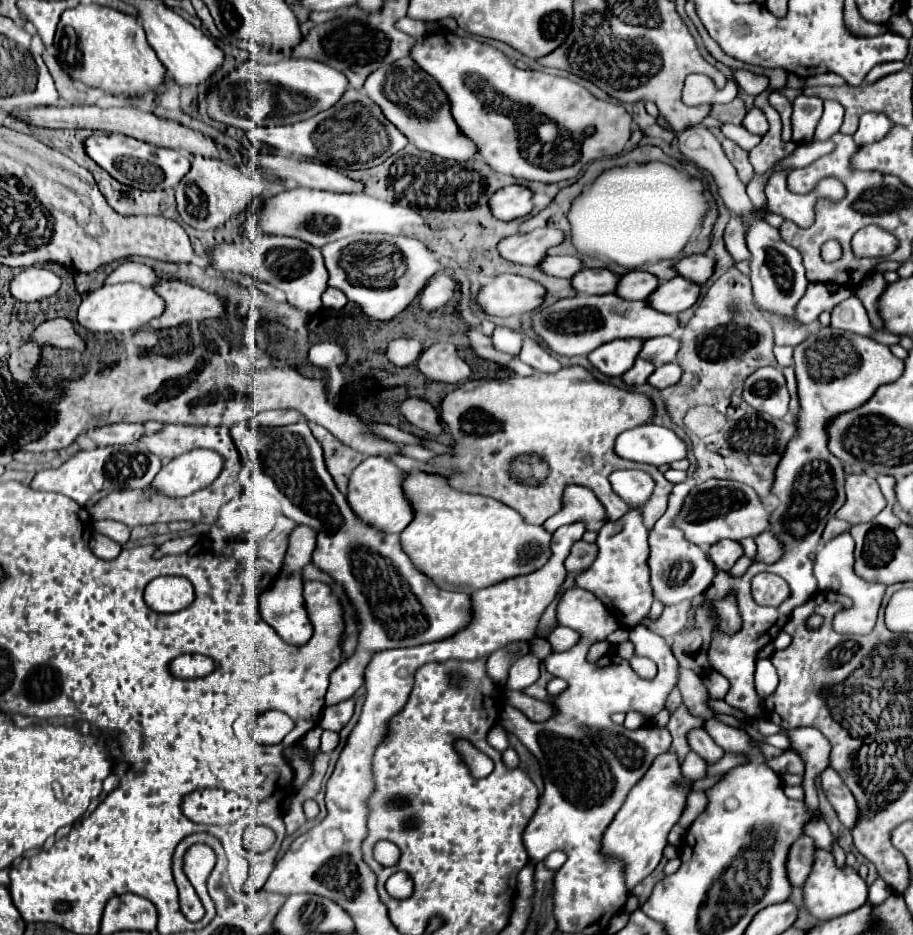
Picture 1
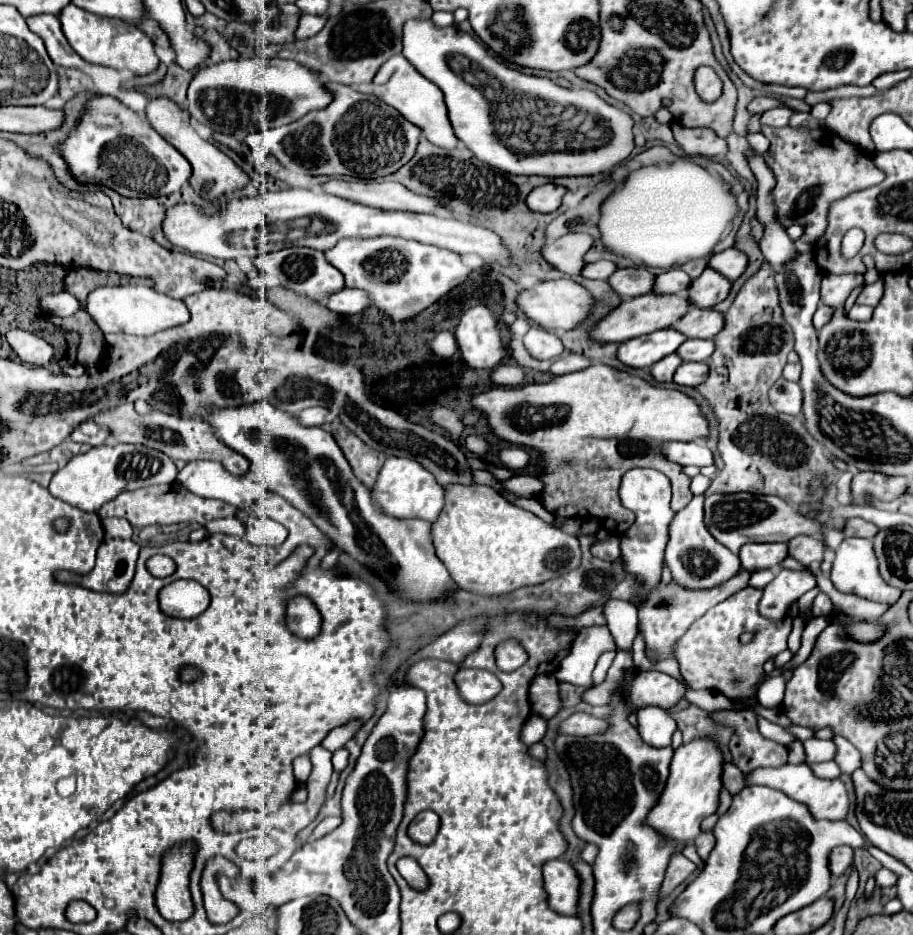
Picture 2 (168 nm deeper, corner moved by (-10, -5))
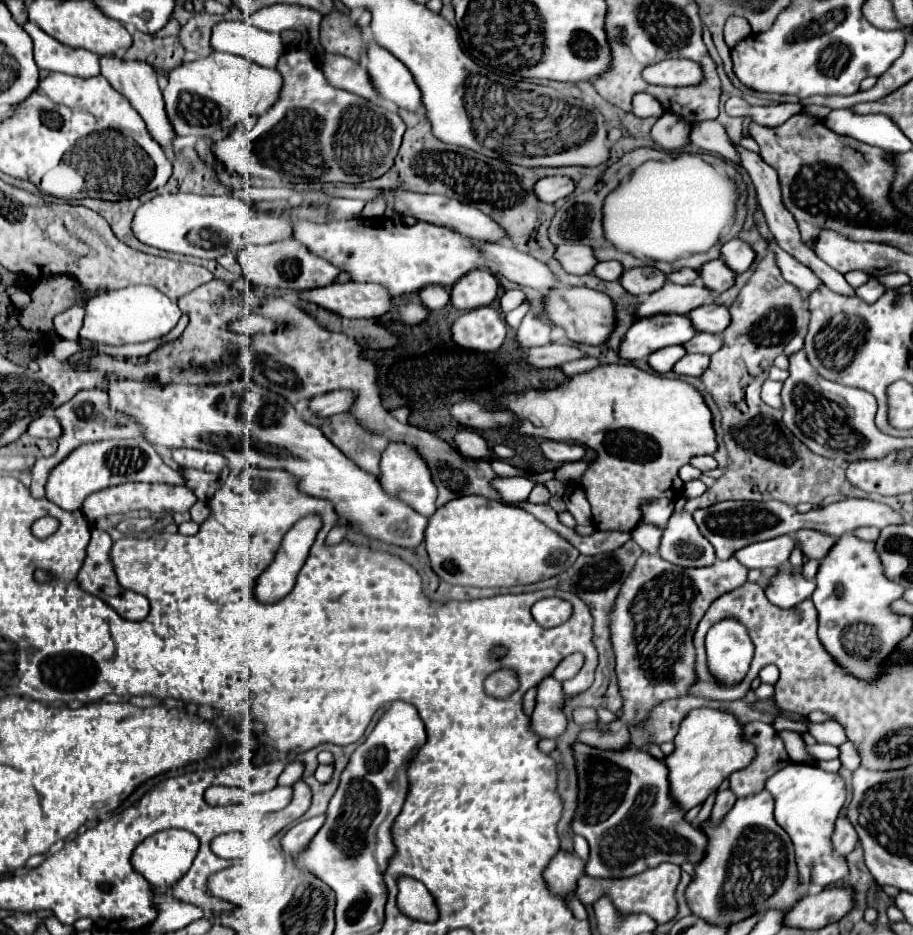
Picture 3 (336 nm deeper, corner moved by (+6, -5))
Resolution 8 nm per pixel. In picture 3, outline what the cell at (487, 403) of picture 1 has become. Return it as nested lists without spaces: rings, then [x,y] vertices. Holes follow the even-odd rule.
[[[602,365],[590,373],[582,373],[582,375],[574,375],[568,379],[568,383],[562,383],[560,387],[552,389],[552,391],[524,391],[524,393],[518,393],[518,395],[506,395],[498,401],[504,409],[510,409],[512,413],[516,413],[520,417],[520,433],[522,435],[532,435],[532,437],[542,437],[542,439],[552,439],[552,441],[572,441],[572,443],[580,443],[580,445],[586,445],[590,449],[594,449],[598,453],[598,459],[592,461],[590,469],[584,473],[584,477],[580,479],[580,485],[584,487],[586,491],[586,497],[592,505],[592,521],[594,521],[594,527],[598,531],[630,531],[638,525],[640,521],[640,513],[642,513],[642,505],[644,501],[650,501],[650,499],[656,499],[656,497],[668,497],[668,499],[678,499],[680,491],[682,491],[682,481],[678,477],[678,469],[688,463],[692,457],[696,455],[714,455],[714,451],[718,449],[718,443],[716,443],[716,431],[712,427],[712,411],[710,407],[706,405],[702,393],[692,387],[690,383],[682,381],[682,379],[670,379],[670,377],[664,377],[660,373],[648,373],[648,371],[642,371],[634,365]],[[542,405],[548,405],[548,413],[544,411]],[[530,419],[542,419],[542,423],[532,423]],[[582,441],[588,441],[588,443],[582,443]]]

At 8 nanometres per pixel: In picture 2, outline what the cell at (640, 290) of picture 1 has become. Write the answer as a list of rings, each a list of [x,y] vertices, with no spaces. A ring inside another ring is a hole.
[[[670,269],[666,273],[660,273],[656,275],[656,281],[654,281],[654,293],[686,293],[688,291],[688,285],[690,285],[690,277],[682,271],[682,269]]]

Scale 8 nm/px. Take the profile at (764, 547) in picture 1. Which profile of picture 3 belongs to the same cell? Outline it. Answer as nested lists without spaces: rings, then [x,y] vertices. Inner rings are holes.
[[[800,529],[794,533],[794,539],[798,543],[802,543],[804,547],[804,555],[806,557],[814,557],[814,559],[824,559],[828,555],[828,551],[832,549],[832,545],[836,543],[836,537],[828,535],[828,533],[820,533],[820,531],[812,531],[812,529]]]

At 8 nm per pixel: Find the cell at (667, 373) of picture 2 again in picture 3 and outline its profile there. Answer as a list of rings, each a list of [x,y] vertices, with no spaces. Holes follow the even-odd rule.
[[[670,345],[670,347],[658,349],[656,353],[652,353],[648,357],[648,363],[656,373],[668,373],[672,371],[674,363],[680,361],[684,355],[686,355],[686,349],[682,345]]]

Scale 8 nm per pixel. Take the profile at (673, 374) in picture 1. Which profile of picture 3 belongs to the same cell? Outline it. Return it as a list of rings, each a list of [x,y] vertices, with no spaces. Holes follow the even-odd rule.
[[[688,353],[688,355],[684,355],[684,357],[676,363],[674,371],[680,373],[680,375],[698,377],[698,375],[704,373],[704,369],[708,369],[708,361],[710,361],[708,355],[700,355],[700,353],[690,355],[690,353]]]

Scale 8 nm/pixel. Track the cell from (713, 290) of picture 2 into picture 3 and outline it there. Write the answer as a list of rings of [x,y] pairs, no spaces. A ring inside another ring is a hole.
[[[714,259],[700,267],[700,279],[714,293],[724,293],[726,289],[730,289],[734,285],[736,273],[722,259]]]

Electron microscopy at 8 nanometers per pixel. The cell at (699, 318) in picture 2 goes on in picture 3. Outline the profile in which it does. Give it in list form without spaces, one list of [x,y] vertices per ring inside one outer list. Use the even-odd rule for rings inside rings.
[[[702,305],[700,309],[694,309],[688,315],[698,331],[708,333],[722,333],[730,323],[730,313],[724,305]]]

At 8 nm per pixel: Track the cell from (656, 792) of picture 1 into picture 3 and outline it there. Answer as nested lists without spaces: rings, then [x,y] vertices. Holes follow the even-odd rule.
[[[706,707],[694,709],[684,717],[674,745],[674,753],[668,755],[664,763],[670,769],[670,795],[686,811],[704,803],[726,777],[748,767],[756,757],[756,747],[744,737],[742,723],[732,713]]]

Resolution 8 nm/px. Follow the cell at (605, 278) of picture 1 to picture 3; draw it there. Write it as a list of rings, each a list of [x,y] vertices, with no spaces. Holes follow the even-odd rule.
[[[638,267],[638,269],[628,269],[624,271],[624,275],[620,277],[620,283],[622,287],[638,297],[638,299],[644,299],[648,297],[650,293],[654,293],[656,289],[662,289],[662,285],[666,283],[666,273],[658,271],[656,267]]]

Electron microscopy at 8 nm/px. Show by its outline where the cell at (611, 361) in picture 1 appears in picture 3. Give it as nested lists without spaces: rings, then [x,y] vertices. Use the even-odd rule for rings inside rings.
[[[652,315],[638,319],[620,347],[620,357],[628,361],[646,359],[656,349],[668,345],[682,345],[690,341],[698,331],[688,315]]]

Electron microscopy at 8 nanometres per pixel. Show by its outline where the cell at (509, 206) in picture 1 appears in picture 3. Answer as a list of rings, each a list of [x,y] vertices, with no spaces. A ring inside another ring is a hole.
[[[544,177],[536,183],[536,195],[544,203],[556,203],[574,193],[576,183],[570,177]]]

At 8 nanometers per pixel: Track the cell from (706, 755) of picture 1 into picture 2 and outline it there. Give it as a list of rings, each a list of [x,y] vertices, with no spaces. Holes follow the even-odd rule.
[[[726,761],[722,765],[722,783],[732,795],[736,795],[744,787],[744,775],[740,773],[740,769],[736,769],[734,763]]]

